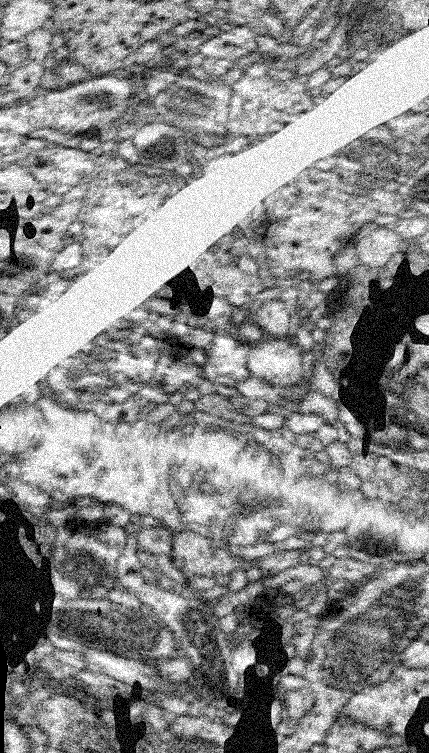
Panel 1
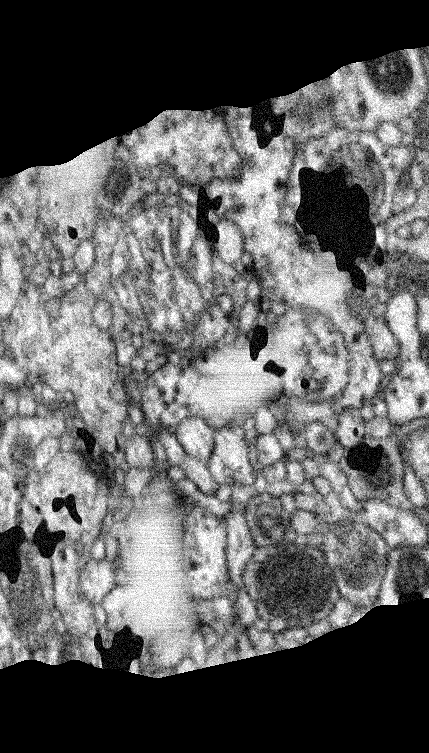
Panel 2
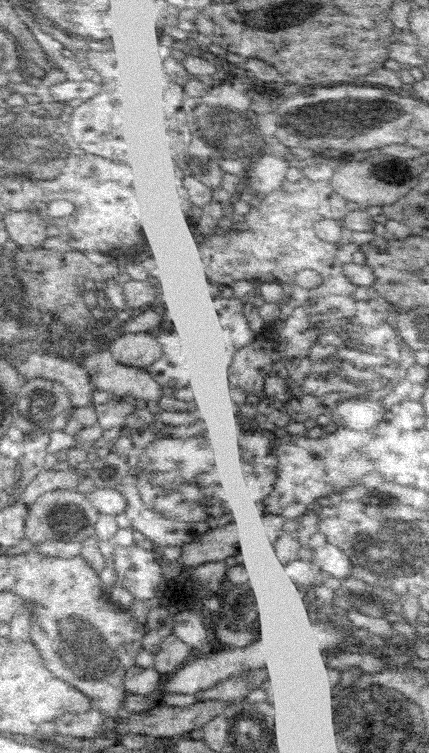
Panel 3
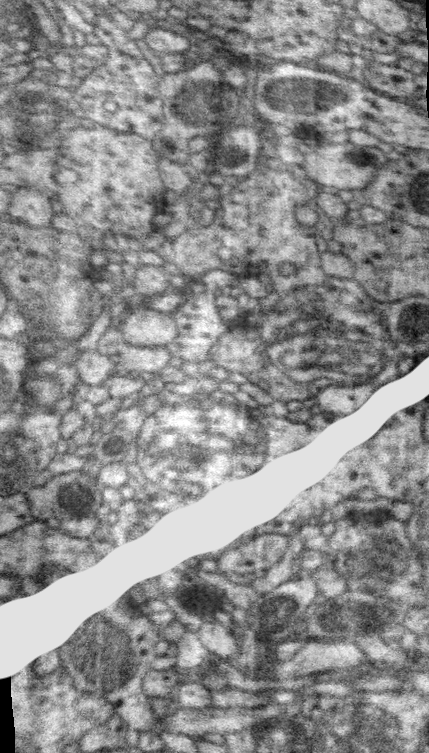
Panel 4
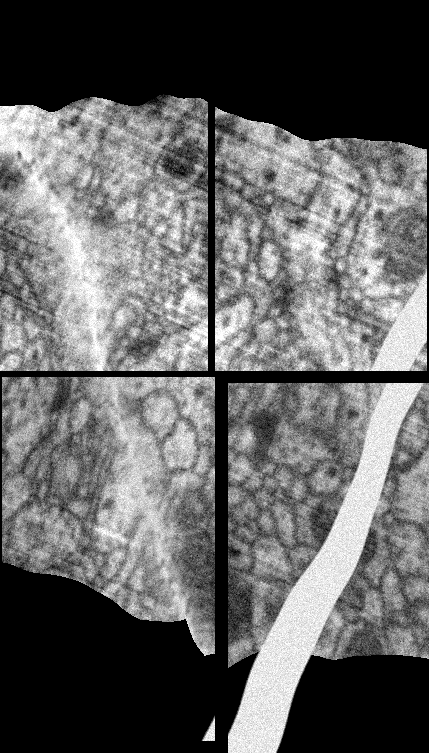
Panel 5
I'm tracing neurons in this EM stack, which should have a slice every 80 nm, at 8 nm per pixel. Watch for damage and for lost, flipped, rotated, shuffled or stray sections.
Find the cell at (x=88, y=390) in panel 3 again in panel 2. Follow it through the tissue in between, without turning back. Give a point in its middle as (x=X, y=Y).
(x=240, y=545)

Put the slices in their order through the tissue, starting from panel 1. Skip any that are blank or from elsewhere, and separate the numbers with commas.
1, 4, 3, 2, 5

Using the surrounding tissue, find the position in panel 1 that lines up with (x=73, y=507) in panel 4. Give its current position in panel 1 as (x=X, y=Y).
(x=375, y=552)

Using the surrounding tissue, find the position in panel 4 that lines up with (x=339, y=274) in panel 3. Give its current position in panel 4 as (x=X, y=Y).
(x=322, y=264)

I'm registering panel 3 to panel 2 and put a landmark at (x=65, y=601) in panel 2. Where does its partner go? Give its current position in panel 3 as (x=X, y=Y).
(x=9, y=186)

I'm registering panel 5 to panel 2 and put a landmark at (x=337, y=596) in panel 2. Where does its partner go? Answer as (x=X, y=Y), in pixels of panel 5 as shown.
(x=240, y=631)

